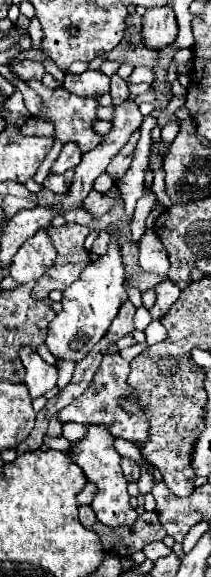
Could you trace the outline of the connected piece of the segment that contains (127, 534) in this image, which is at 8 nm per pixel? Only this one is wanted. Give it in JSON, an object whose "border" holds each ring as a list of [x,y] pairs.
{"border":[[[90,505],[80,507],[80,523],[86,529],[92,529],[98,537],[100,543],[104,547],[104,551],[108,555],[116,555],[116,557],[132,557],[136,551],[142,551],[144,545],[148,545],[154,541],[162,541],[166,531],[158,521],[156,513],[142,513],[134,525],[130,527],[104,527]]]}

